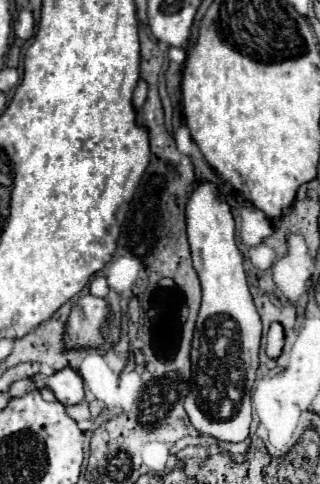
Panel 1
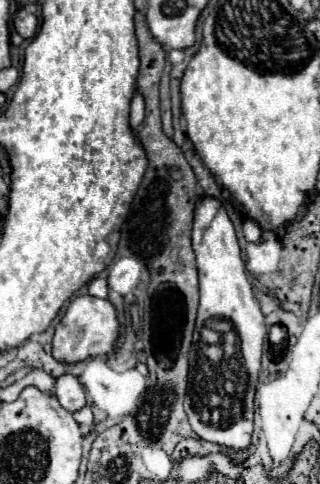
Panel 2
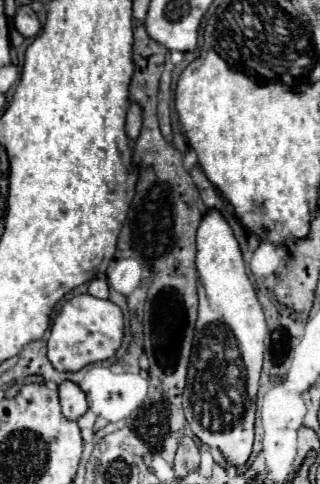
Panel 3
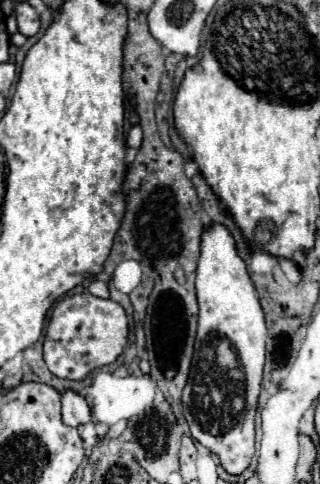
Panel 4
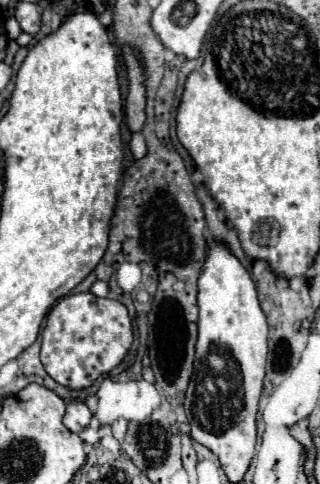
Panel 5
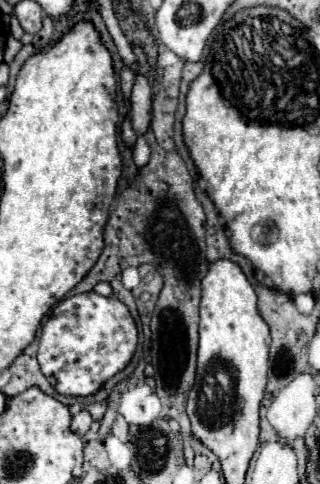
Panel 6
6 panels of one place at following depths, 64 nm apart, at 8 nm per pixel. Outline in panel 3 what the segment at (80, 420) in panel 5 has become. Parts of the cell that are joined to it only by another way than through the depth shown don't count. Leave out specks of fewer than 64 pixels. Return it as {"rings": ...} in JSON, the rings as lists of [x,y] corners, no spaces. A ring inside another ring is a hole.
{"rings":[[[62,382],[60,388],[60,404],[62,404],[62,414],[68,420],[78,420],[80,416],[84,416],[84,412],[88,410],[88,402],[86,402],[86,394],[80,390],[78,384],[74,382]]]}

